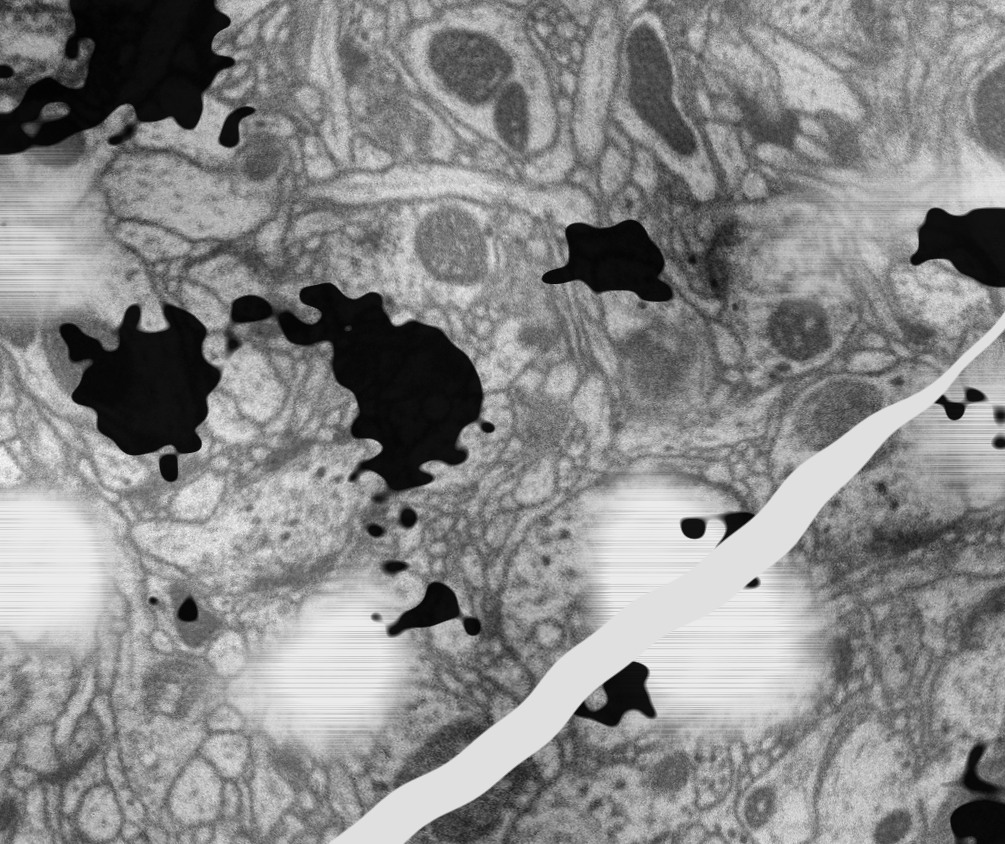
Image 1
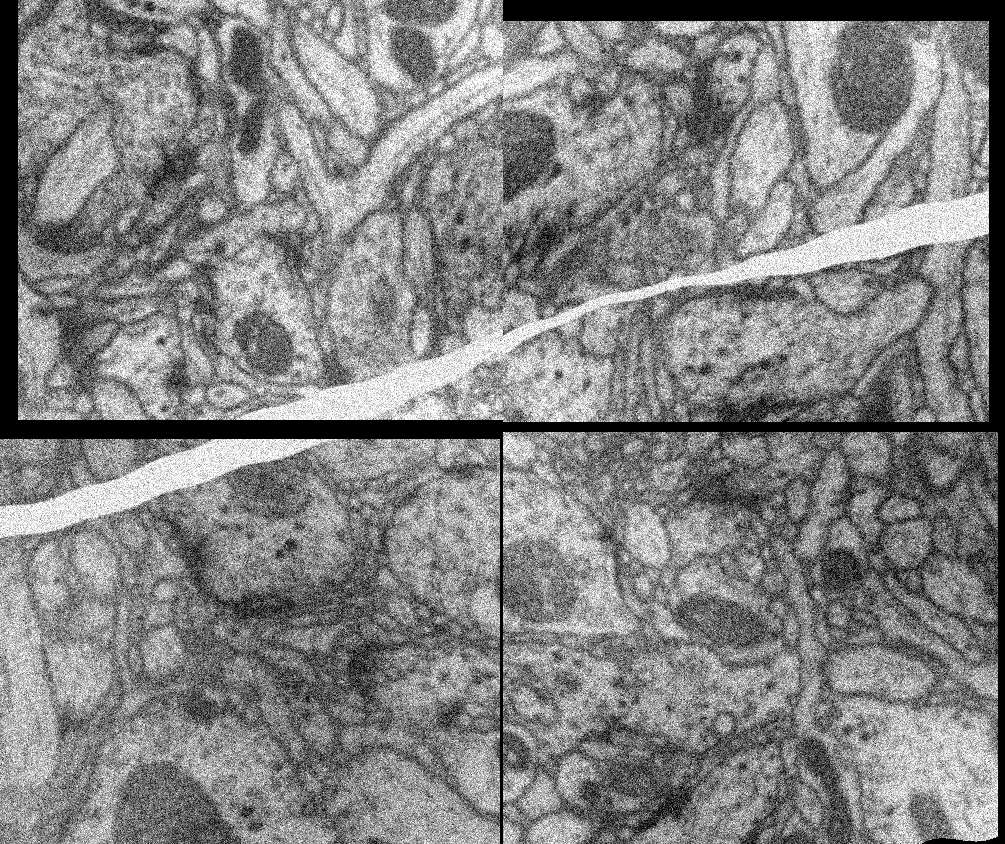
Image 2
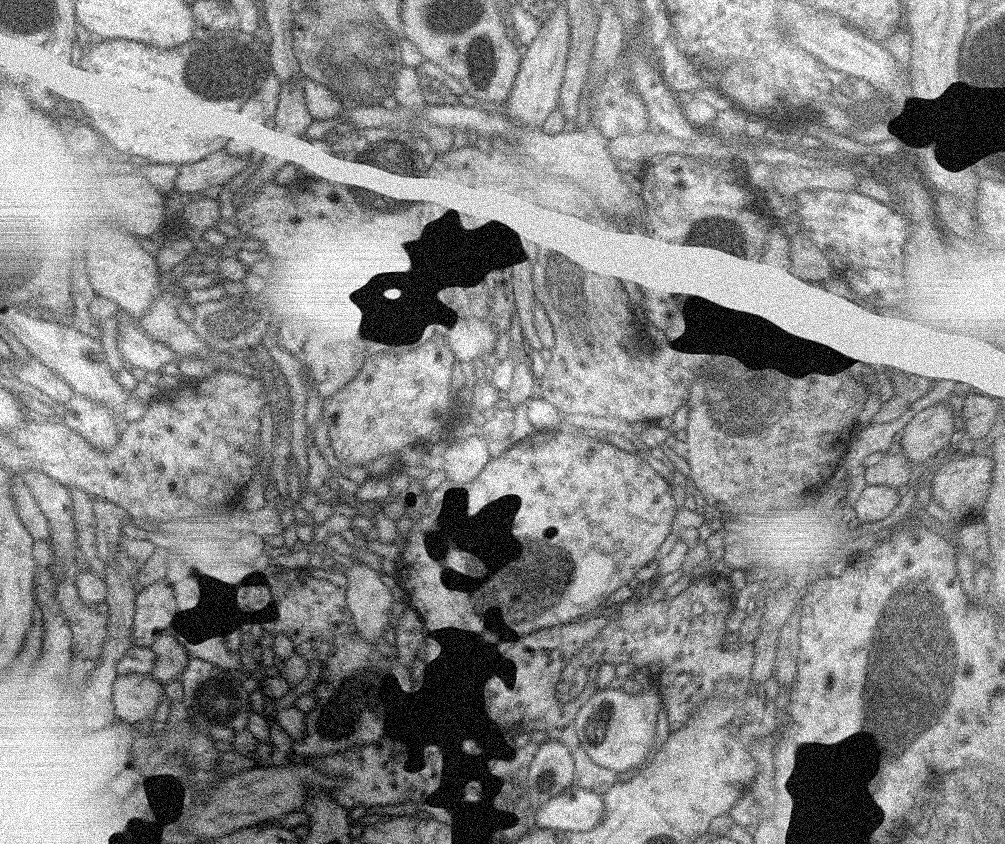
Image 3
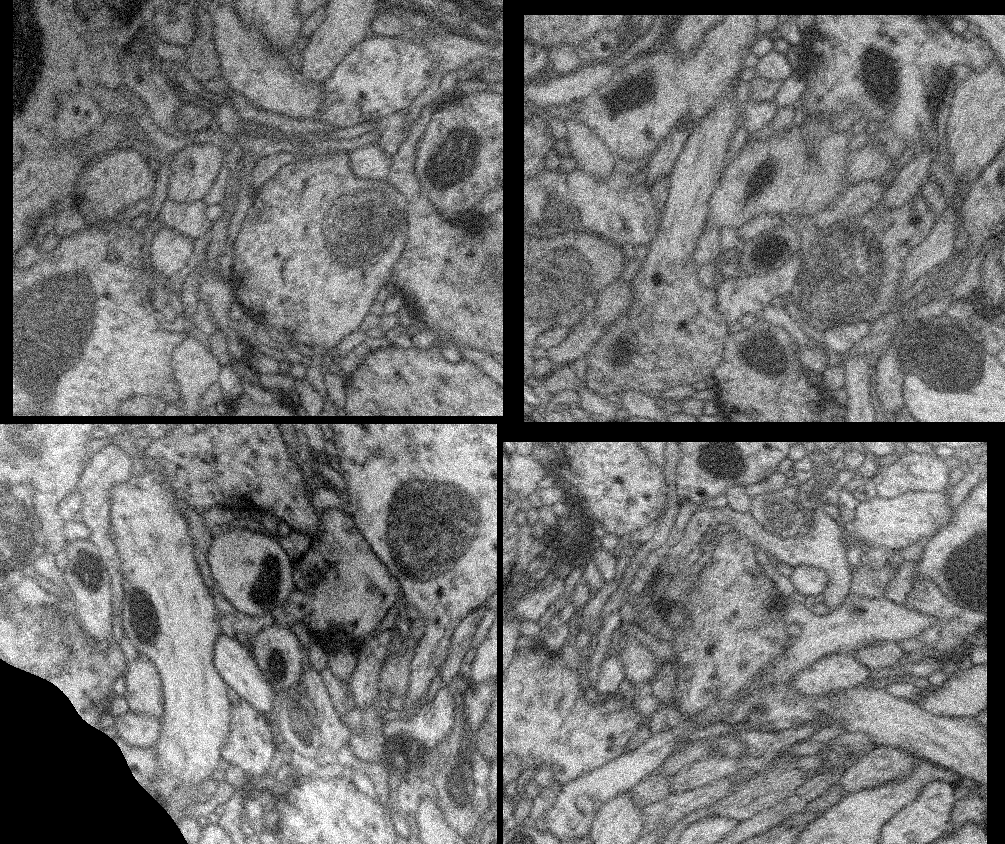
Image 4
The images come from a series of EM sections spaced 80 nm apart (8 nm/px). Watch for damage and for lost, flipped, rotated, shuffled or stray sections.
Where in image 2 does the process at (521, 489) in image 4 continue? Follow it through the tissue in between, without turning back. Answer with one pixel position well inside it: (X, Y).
(519, 450)

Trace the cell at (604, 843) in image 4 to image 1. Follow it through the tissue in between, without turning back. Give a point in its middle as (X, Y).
(228, 652)

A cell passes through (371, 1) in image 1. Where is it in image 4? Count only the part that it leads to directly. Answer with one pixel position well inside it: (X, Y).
(907, 185)

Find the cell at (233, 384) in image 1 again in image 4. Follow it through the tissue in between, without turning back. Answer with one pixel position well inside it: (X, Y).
(886, 523)

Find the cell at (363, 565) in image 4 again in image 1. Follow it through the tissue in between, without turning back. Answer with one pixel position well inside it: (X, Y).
(589, 827)

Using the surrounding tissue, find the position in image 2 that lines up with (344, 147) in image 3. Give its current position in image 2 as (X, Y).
(550, 102)

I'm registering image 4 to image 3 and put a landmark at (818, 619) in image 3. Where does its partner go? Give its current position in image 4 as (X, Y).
(150, 357)

